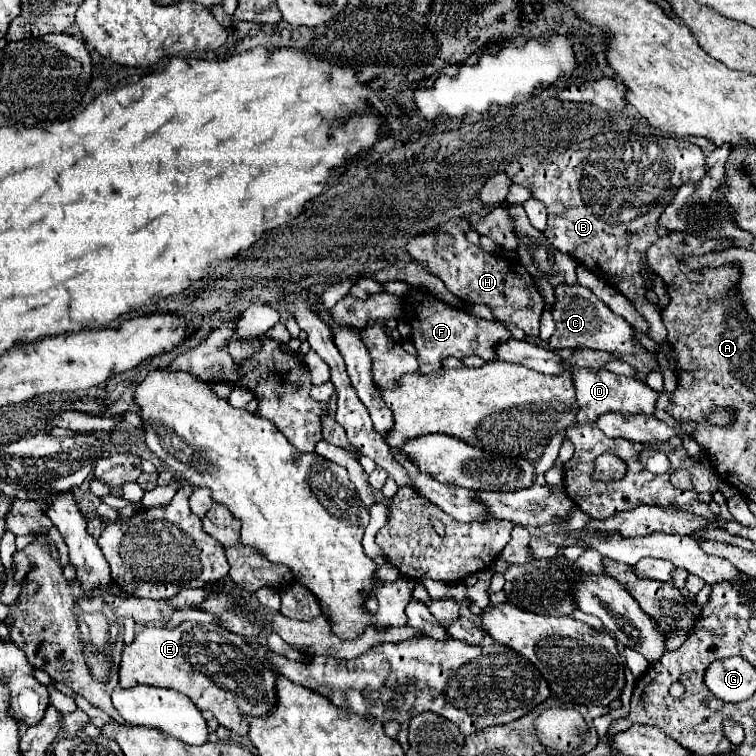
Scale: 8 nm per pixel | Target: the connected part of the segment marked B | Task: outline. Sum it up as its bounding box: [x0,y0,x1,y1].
[505,131,707,343]

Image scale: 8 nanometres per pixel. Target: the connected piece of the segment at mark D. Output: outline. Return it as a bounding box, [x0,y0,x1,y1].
[573,369,659,423]

